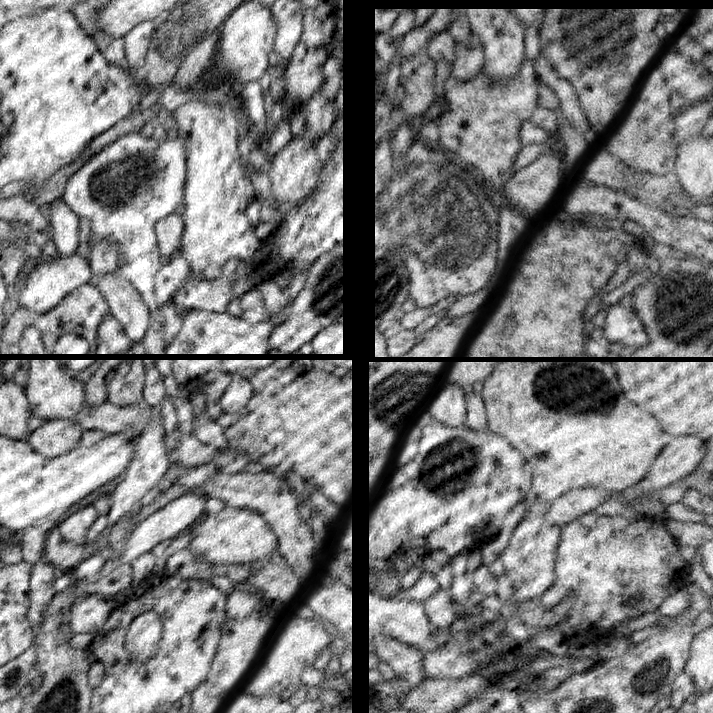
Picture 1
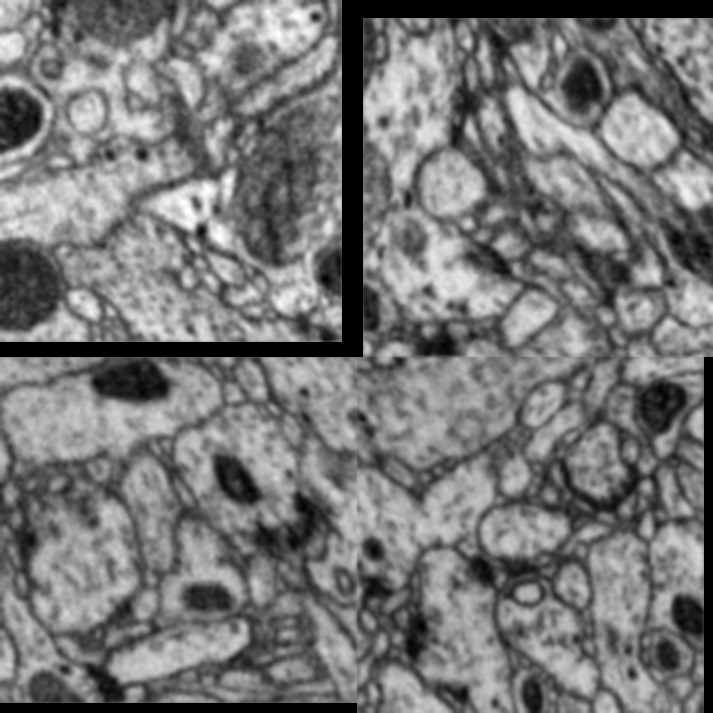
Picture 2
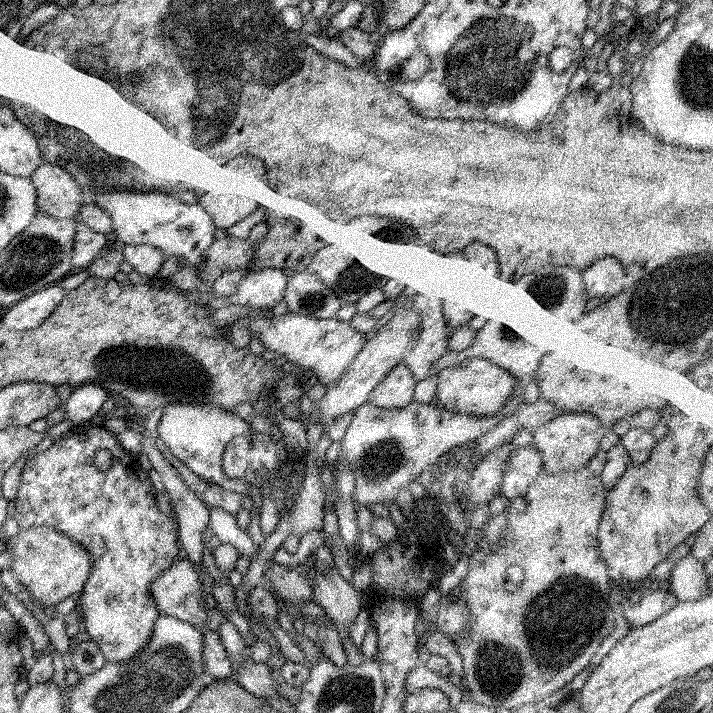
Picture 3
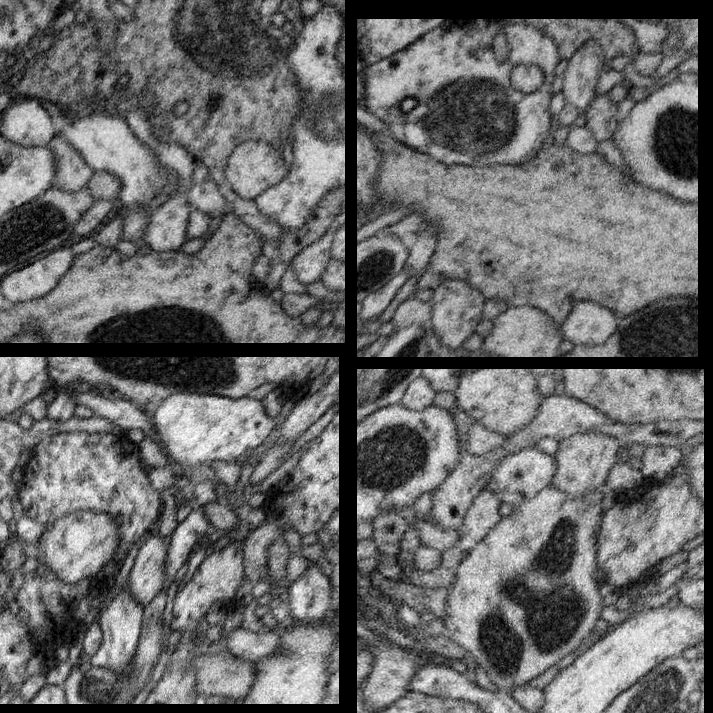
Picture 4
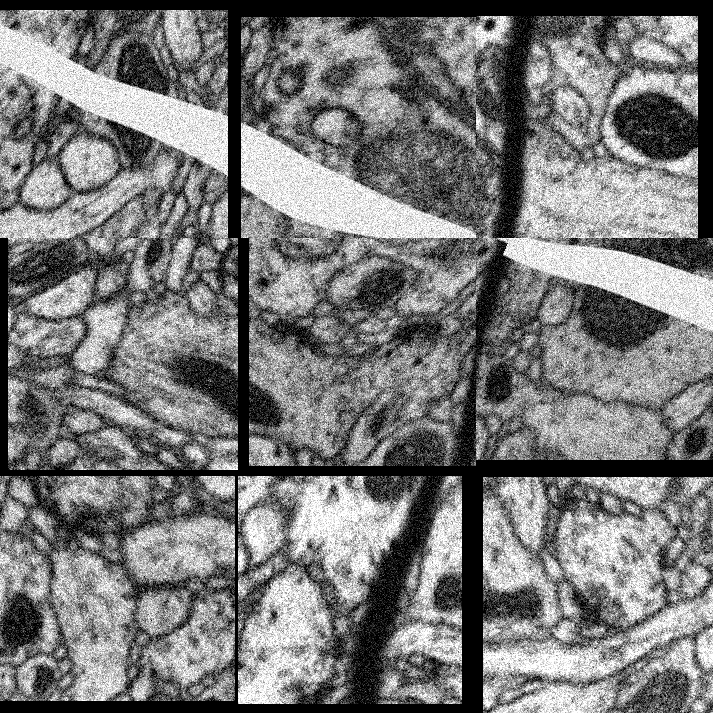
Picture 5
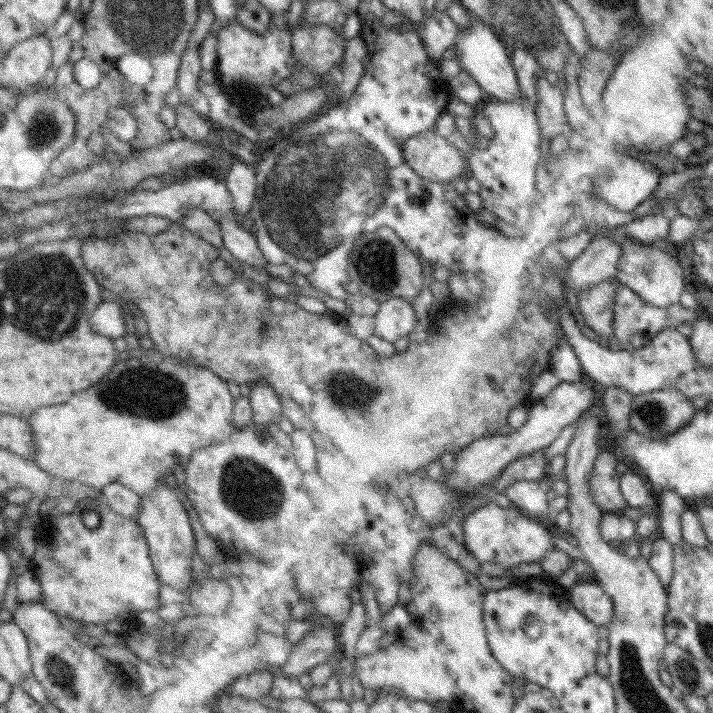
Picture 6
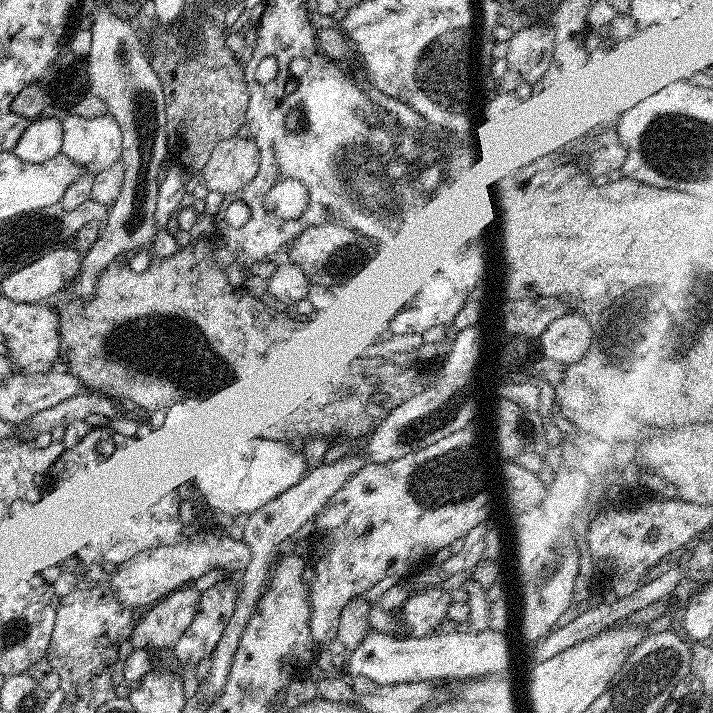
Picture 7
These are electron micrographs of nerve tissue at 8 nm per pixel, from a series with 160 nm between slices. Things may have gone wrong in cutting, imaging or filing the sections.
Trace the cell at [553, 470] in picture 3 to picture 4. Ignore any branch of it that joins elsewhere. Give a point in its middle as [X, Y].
[586, 457]

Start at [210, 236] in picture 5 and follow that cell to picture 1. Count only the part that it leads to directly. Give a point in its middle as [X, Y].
[294, 175]

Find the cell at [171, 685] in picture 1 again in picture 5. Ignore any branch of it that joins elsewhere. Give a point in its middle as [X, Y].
[209, 644]

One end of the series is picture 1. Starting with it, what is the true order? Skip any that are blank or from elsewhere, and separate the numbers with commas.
1, 6, 2, 5, 7, 4, 3

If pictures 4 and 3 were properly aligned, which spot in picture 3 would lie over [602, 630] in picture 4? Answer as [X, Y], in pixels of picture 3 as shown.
[616, 638]

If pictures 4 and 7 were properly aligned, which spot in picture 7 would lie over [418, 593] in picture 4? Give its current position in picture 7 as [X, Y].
[464, 600]

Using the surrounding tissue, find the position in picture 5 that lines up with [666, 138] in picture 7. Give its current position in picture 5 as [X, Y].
[642, 114]

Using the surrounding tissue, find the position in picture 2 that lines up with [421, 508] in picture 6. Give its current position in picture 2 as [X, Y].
[430, 514]

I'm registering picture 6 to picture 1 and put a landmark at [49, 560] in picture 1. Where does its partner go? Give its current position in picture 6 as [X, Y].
[655, 541]

